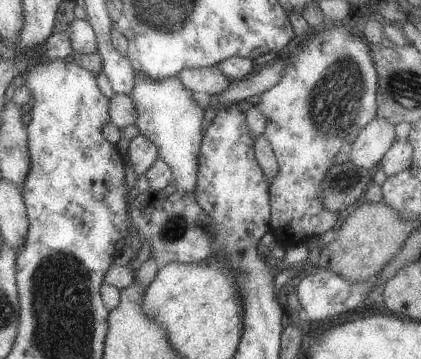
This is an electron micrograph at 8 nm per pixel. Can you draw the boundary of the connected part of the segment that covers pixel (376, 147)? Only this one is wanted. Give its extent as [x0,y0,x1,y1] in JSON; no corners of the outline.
[348,119,394,169]

